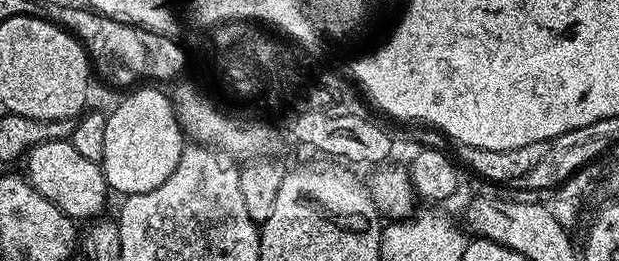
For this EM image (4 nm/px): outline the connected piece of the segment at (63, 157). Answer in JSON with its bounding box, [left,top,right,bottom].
[23,140,111,222]

